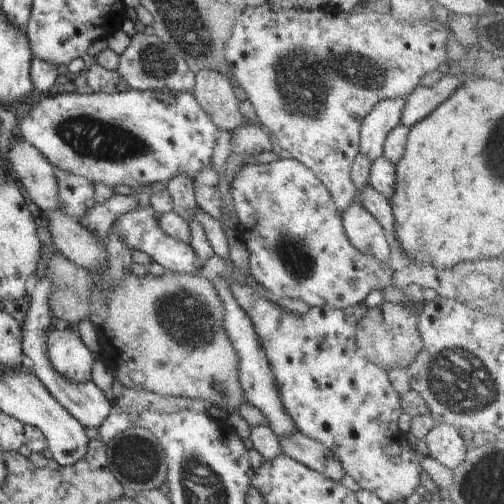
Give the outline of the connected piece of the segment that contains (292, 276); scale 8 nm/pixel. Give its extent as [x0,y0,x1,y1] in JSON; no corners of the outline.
[230,155,394,310]

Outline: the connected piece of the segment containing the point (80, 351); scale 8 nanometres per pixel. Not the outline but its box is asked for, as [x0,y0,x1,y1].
[47,324,96,383]

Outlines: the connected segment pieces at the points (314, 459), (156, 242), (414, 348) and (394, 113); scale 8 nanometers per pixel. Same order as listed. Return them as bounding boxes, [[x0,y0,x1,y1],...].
[[280,433,345,483],[113,208,200,274],[355,301,422,373],[359,99,405,164]]

